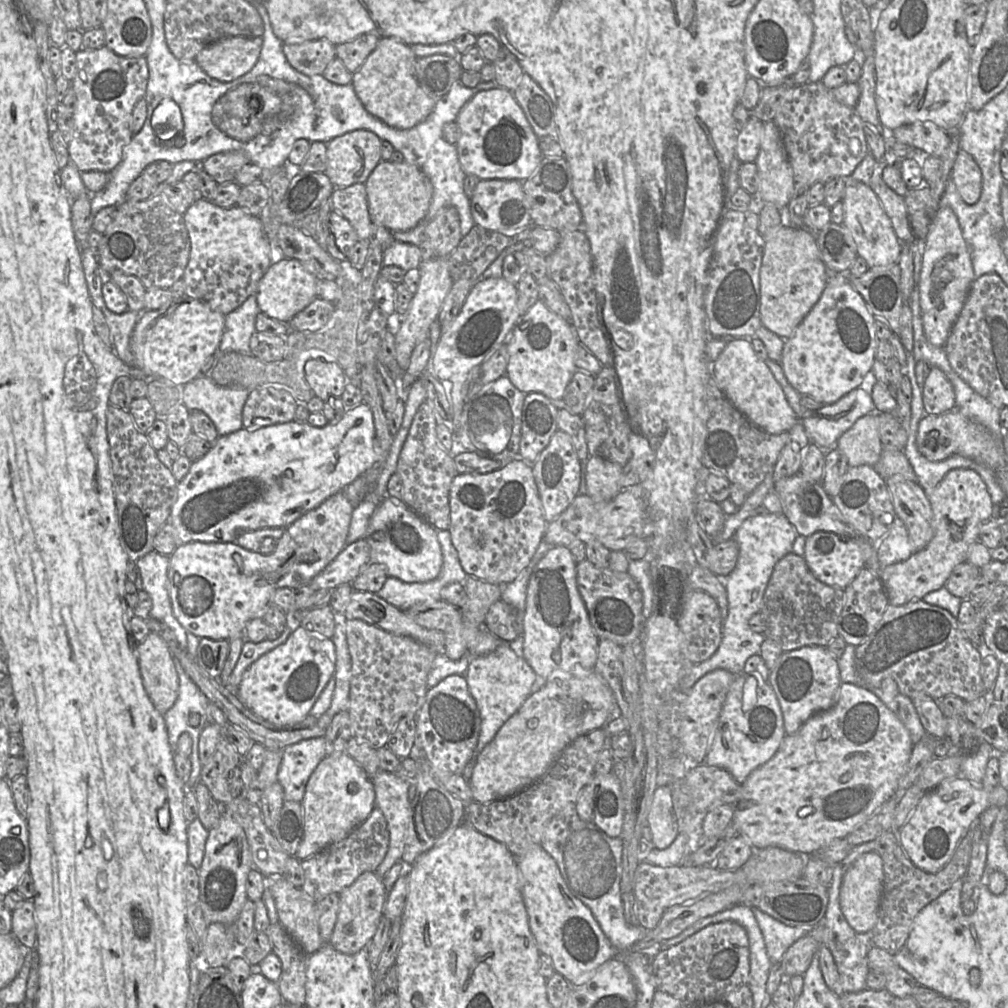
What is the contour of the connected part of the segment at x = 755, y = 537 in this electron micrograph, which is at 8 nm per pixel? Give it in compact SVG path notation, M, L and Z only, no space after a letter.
M760 513L747 518L737 529L734 539L739 548L738 560L733 571L724 580L728 614L723 624L723 636L716 652L700 663L685 661L677 684L677 694L680 702L689 694L694 684L705 674L724 669L733 675L743 672L746 660L759 654L765 640L763 633L753 631L749 626L750 618L761 611L762 601L768 582L777 562L792 552L793 544L798 536L794 525L783 513Z

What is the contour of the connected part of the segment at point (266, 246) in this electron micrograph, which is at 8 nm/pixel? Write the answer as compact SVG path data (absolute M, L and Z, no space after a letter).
M198 197L182 215L191 241L189 261L182 277L185 296L203 301L212 310L227 315L249 296L255 295L259 281L275 259L261 220L237 205L221 208L202 197Z

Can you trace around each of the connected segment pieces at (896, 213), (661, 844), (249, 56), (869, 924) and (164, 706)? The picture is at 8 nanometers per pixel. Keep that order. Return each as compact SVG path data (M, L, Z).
M880 162L879 166L875 166L874 172L870 180L870 187L879 198L883 209L890 218L895 234L898 239L903 242L909 242L916 239L909 222L908 212L904 197L895 193L889 188L881 177L881 173L887 162Z
M670 786L656 787L647 822L652 833L652 845L656 849L667 848L679 834Z
M225 37L204 47L195 61L211 78L231 82L253 68L262 42L262 37Z
M875 851L859 856L845 873L840 888L840 908L848 924L858 933L869 933L876 924L883 884L882 857Z
M155 632L138 643L138 664L143 687L161 713L165 713L178 697L179 680L165 641Z

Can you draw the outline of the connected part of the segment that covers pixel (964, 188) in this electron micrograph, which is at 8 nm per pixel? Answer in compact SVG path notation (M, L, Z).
M960 150L954 162L951 179L963 201L976 203L982 192L982 172L974 158Z

